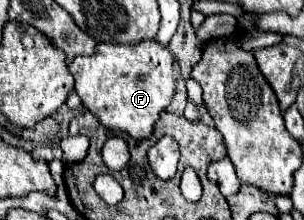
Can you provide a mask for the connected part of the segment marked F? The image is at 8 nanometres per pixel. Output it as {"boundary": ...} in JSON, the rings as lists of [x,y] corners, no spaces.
{"boundary":[[[143,39],[135,45],[97,43],[93,55],[77,55],[69,61],[75,77],[75,91],[83,105],[93,111],[109,129],[119,129],[135,139],[153,133],[157,115],[171,103],[175,89],[175,57],[157,39]]]}

